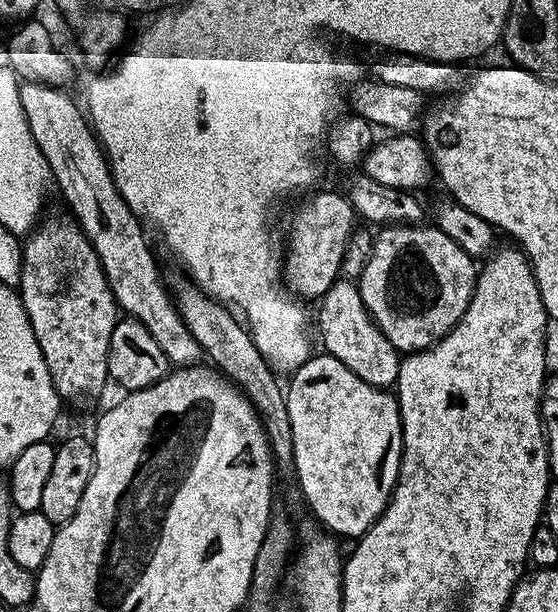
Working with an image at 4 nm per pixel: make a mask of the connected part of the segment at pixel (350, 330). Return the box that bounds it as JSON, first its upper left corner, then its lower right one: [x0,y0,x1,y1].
[318,278,402,389]

